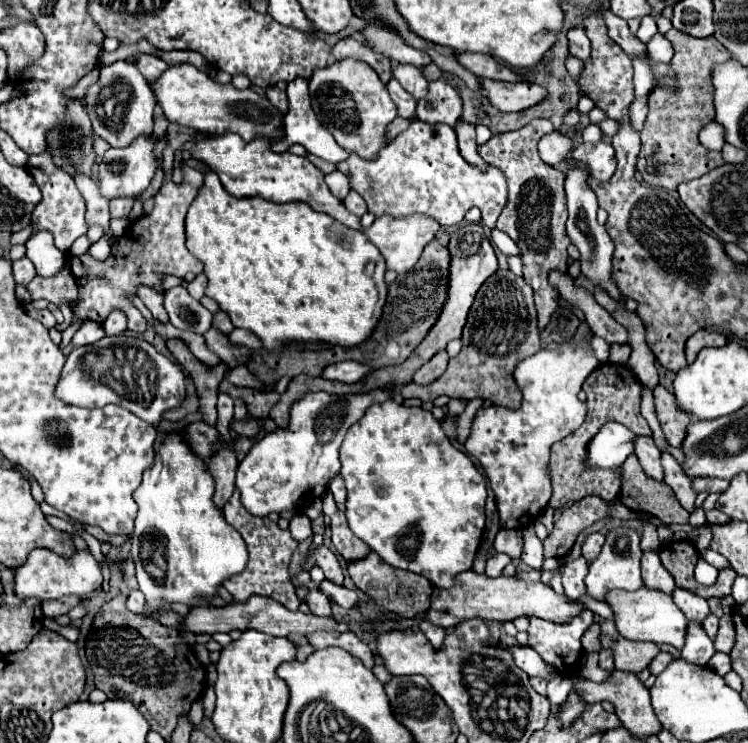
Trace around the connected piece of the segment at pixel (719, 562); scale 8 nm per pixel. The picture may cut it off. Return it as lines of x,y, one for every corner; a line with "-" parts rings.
711,549
703,551
703,553
701,553
701,559
705,559
705,561
707,561
709,565
713,565
715,569
725,569
725,567
729,567
729,561
727,561
725,557
721,557
719,553
711,551

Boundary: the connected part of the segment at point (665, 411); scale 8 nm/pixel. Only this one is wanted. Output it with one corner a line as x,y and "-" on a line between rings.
665,387
655,389
655,407
657,407
657,417
661,421
661,427
665,431
665,437
671,447
681,447
685,435
687,435
687,425
691,423
691,417
681,411
677,405
677,399
673,393
669,393

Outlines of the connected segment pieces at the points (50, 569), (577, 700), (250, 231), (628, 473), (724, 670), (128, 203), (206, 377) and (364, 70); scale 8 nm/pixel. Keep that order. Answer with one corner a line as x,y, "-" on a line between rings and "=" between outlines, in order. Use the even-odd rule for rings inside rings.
33,549
23,567
15,569
15,595
19,599
37,597
39,601
61,599
63,595
91,595
103,585
101,565
93,559
91,551
77,551
73,557
65,559
49,549
=
571,691
571,695
567,697
567,701
565,701
563,707
565,707
565,709
561,711
559,719
561,719
563,723
571,723
571,719
577,719
577,715
583,711
585,701
583,701
575,691
=
209,171
205,175
205,185
201,187
197,199
193,201
193,205
189,207
187,213
187,249
205,263
205,275
209,279
209,285
205,289
205,295
215,299
217,305
221,307
221,311
225,311
235,327
243,327
253,331
265,345
267,351
277,351
283,345
287,345
287,341
299,341
299,343
313,343
313,341
323,341
323,343
331,343
331,345
341,345
341,347
355,347
359,343
365,343
377,321
381,319
383,313
383,305
387,299
387,283
383,279
385,275
385,259
379,253
379,249
361,233
361,231
353,231
349,227
345,227
343,223
335,221
333,217
325,215
325,213
317,213
313,211
307,203
301,201
293,201
293,203
273,203
273,201
265,201
261,197
249,197
249,199
237,199
231,197
223,185
219,183
217,175
213,171
-
335,231
349,231
349,247
345,245
345,235
339,235
=
631,455
623,467
623,485
621,485
621,497
629,509
641,511
645,515
655,515
663,519
667,525
685,525
689,519
689,513
677,503
677,497
673,491
669,491
667,483
657,483
649,479
635,455
=
721,653
713,655
711,665
713,665
713,671
717,671
717,675
721,675
721,677
725,677
731,671
731,659
727,655
721,655
=
125,197
111,199
111,217
127,217
131,207
133,207
133,199
125,199
=
169,339
167,349
173,353
173,357
179,361
179,365
191,375
197,395
199,395
199,411
201,411
201,421
215,425
217,423
217,393
219,393
219,383
223,381
225,375
225,365
217,365
213,369
207,369
195,355
187,349
187,345
179,339
=
341,59
325,69
317,69
309,79
309,93
315,115
345,151
375,157
387,145
385,129
397,117
397,107
379,75
367,63

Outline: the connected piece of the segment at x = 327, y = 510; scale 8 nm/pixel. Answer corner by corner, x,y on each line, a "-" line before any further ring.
325,493
325,499
323,499
323,513
331,517
331,533
333,533
333,545
335,549
343,555
343,559
347,563
351,561
359,561
363,557
367,557
371,553
369,545
365,545
347,525
347,519
345,519
345,513
337,509
337,503
333,501
333,495

